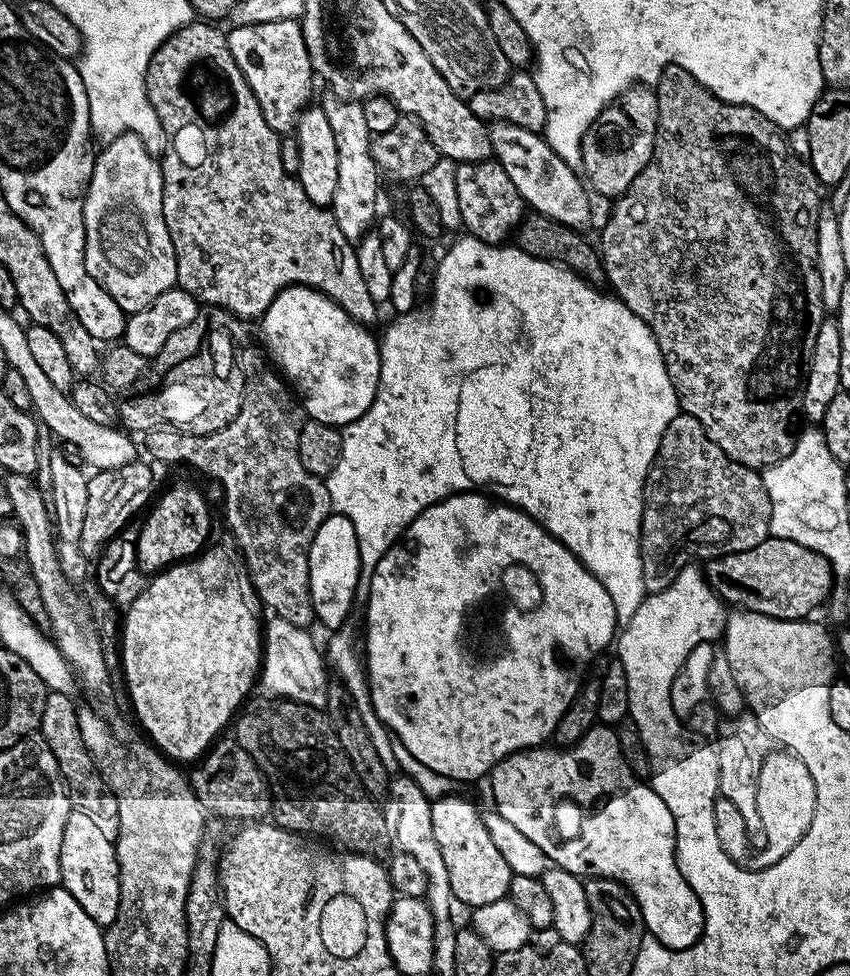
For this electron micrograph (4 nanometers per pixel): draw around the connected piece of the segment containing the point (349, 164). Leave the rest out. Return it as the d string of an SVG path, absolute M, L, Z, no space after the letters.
M328 94L322 101L326 119L330 121L330 130L334 130L334 142L338 146L338 187L330 211L338 222L338 228L346 238L358 242L373 227L377 219L376 195L380 192L381 173L371 156L371 142L374 134L366 126L366 114L363 103L345 100L336 94Z

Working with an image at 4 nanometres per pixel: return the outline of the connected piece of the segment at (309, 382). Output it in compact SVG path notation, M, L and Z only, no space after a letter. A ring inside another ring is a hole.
M303 286L282 289L264 311L262 323L264 344L269 354L276 359L275 367L298 393L307 419L343 426L354 423L358 417L366 414L380 385L380 345L377 337L372 337L365 325L346 314L346 310L342 310L342 306L335 304L328 296Z

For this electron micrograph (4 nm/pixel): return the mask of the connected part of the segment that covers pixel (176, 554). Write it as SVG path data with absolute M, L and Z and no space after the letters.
M178 484L166 491L139 529L136 561L145 576L153 576L173 563L199 555L207 545L212 520L203 494L194 486Z

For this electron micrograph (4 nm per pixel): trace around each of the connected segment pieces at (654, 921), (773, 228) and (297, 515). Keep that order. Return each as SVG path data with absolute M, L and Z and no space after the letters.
M597 723L571 746L541 746L512 752L497 762L490 779L495 812L530 838L555 867L581 878L601 876L625 884L642 910L647 935L657 945L673 952L693 948L704 932L704 911L676 864L674 818L651 783L637 780L630 766L626 766L615 727Z
M668 64L666 70L662 70L660 80L654 86L654 91L658 98L656 145L652 151L650 162L644 167L642 174L638 174L638 178L634 178L634 182L630 182L630 186L621 196L615 197L613 204L616 205L613 206L612 213L609 214L608 221L605 222L604 229L600 232L598 251L600 253L600 263L604 266L603 279L605 281L608 280L609 286L607 285L607 287L614 293L616 299L622 301L635 316L642 318L642 322L646 322L648 329L654 334L654 338L658 342L658 350L662 354L664 365L670 374L670 382L676 391L676 397L680 403L680 412L685 416L698 418L698 422L702 422L708 437L734 462L738 462L747 468L763 470L771 467L772 464L782 462L794 450L798 437L795 416L799 417L801 415L804 406L804 383L806 382L808 367L810 366L810 358L814 354L814 338L818 338L818 330L822 326L824 319L826 319L826 309L822 302L822 282L818 278L818 214L822 207L819 192L821 189L818 187L817 181L806 171L805 165L793 155L785 133L777 128L774 122L770 122L770 118L766 118L758 110L754 110L750 106L731 104L725 100L718 99L709 88L698 83L694 78L694 74L690 74L685 68L677 64Z
M248 356L244 362L242 361L242 371L245 379L244 398L239 401L232 419L219 430L209 431L212 432L209 436L179 436L176 433L179 431L176 430L168 430L172 432L149 431L147 433L149 436L145 438L144 444L149 448L153 461L161 460L164 464L189 464L190 467L197 468L198 471L205 472L208 476L213 476L220 483L220 488L224 491L224 516L228 519L228 528L232 531L233 538L236 539L234 541L235 547L242 553L242 563L246 569L248 579L252 581L253 593L255 593L259 603L265 609L268 607L272 611L271 615L273 617L290 622L299 628L307 629L309 627L308 623L313 623L316 620L316 608L312 604L312 595L310 594L310 542L314 542L314 534L318 534L318 526L322 526L324 519L332 512L332 503L330 502L327 483L321 477L311 476L308 472L308 467L305 466L304 460L300 456L300 428L304 425L305 413L302 411L297 397L290 391L289 385L271 367L269 368L264 368L263 362L255 360L252 356Z

